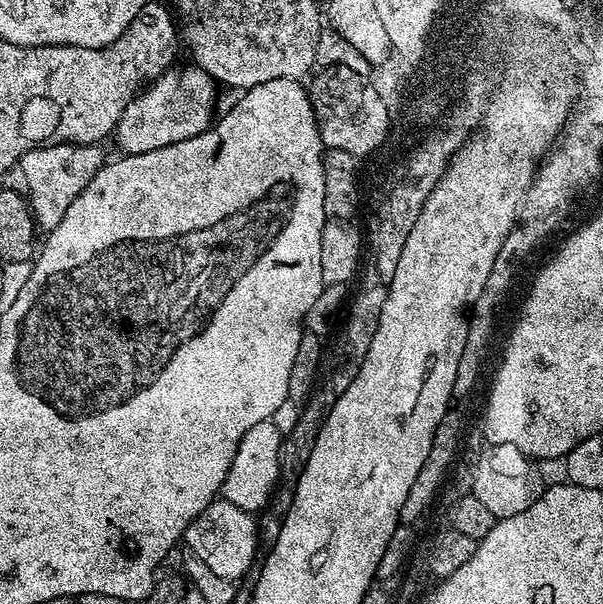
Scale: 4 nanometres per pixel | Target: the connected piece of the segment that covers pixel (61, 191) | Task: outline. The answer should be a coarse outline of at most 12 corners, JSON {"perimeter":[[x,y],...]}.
{"perimeter":[[47,144],[23,154],[19,173],[38,229],[99,174],[96,144]]}

